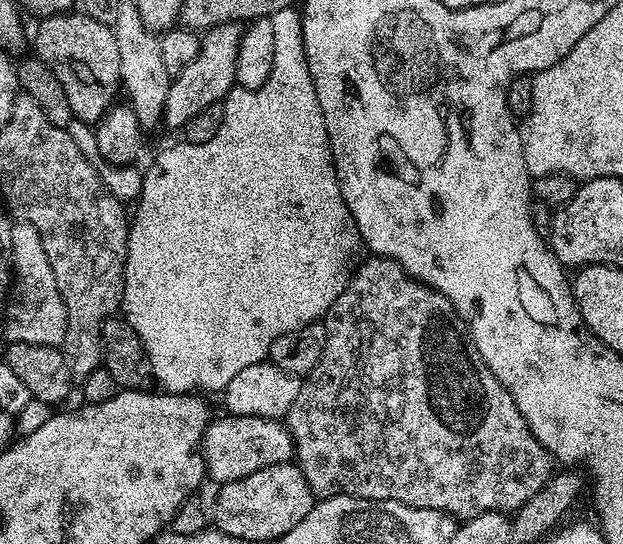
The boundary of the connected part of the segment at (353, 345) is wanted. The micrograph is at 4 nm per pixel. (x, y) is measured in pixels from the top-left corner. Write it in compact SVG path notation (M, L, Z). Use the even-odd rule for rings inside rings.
M378 256L368 259L368 262L360 261L354 267L351 277L347 280L347 287L328 308L325 315L325 352L311 373L302 379L297 400L292 404L291 411L285 415L285 425L295 441L294 461L305 476L309 488L319 500L331 498L334 494L352 494L355 498L393 500L422 510L440 510L456 520L475 518L490 510L518 510L530 498L537 496L537 492L541 492L541 488L551 477L551 455L537 440L537 436L533 436L529 424L525 424L525 416L521 416L511 393L500 384L497 376L493 376L481 352L477 352L474 342L471 341L471 331L468 330L463 317L455 311L455 305L440 290L426 286L407 274L397 260Z

